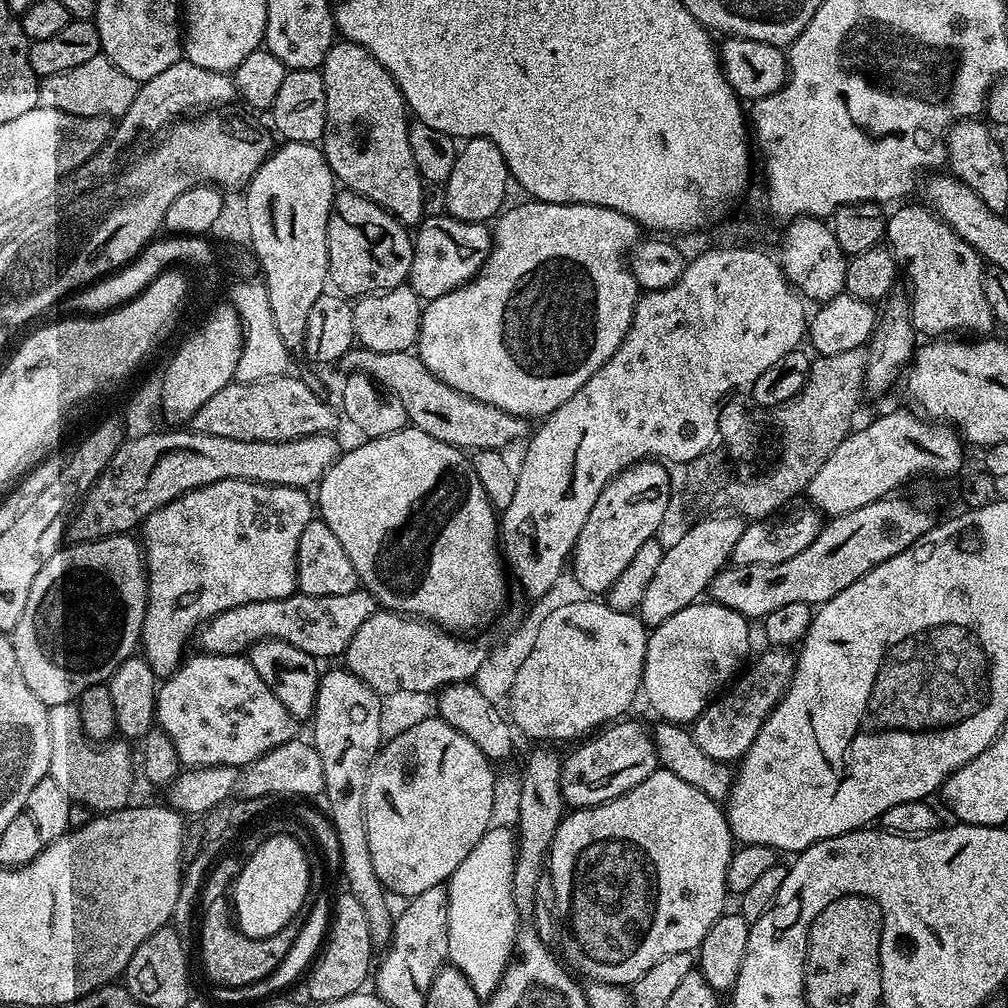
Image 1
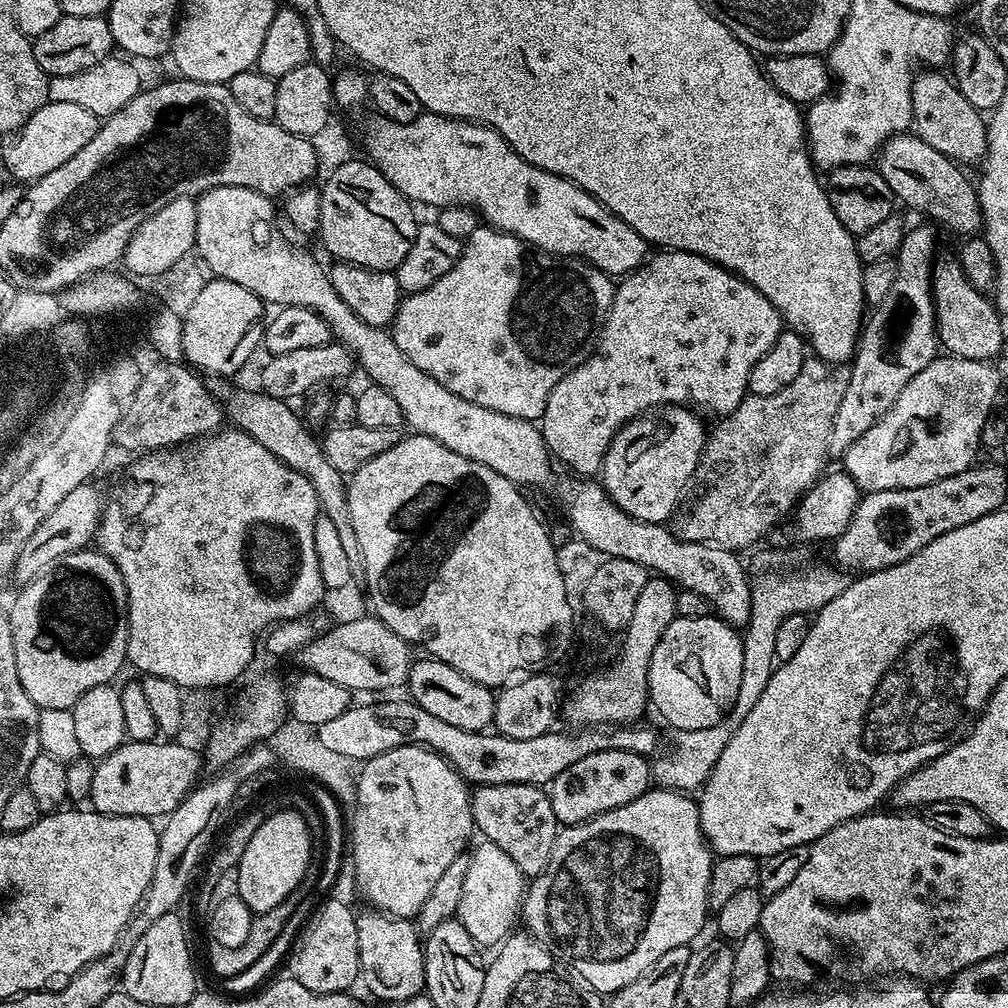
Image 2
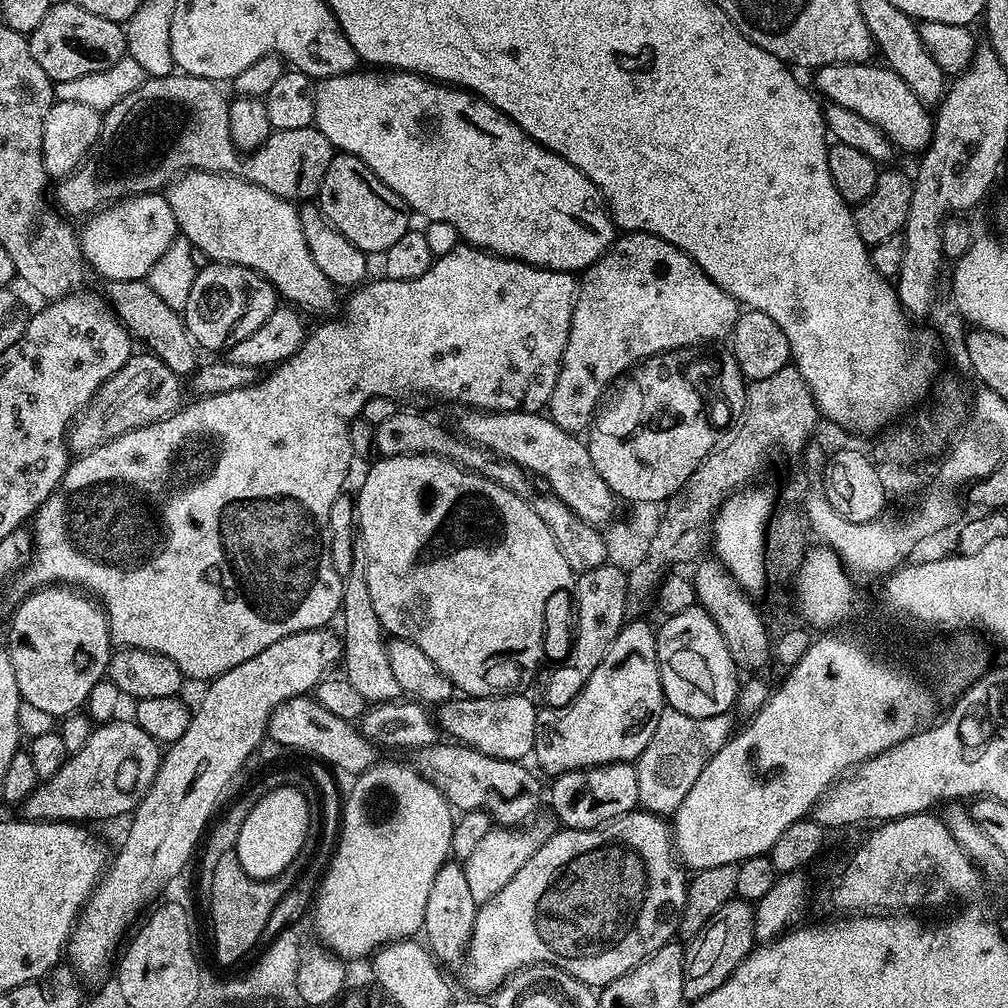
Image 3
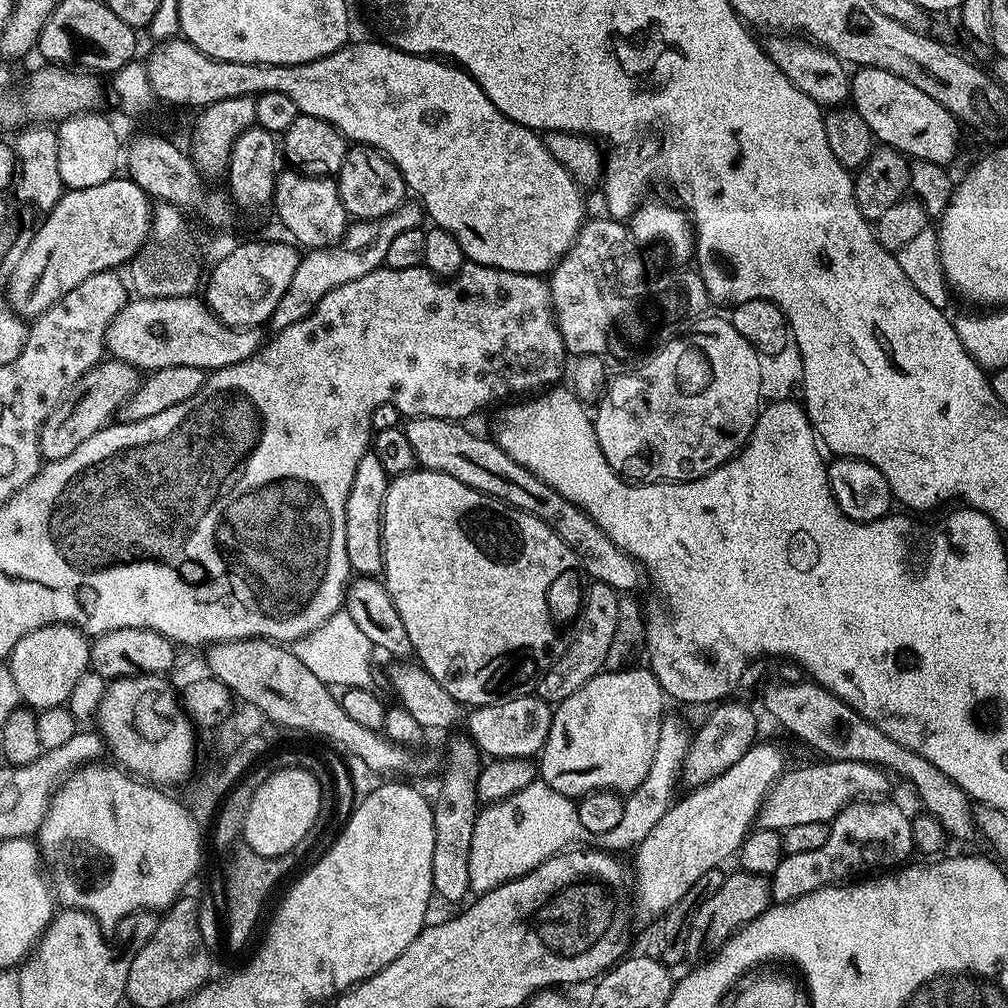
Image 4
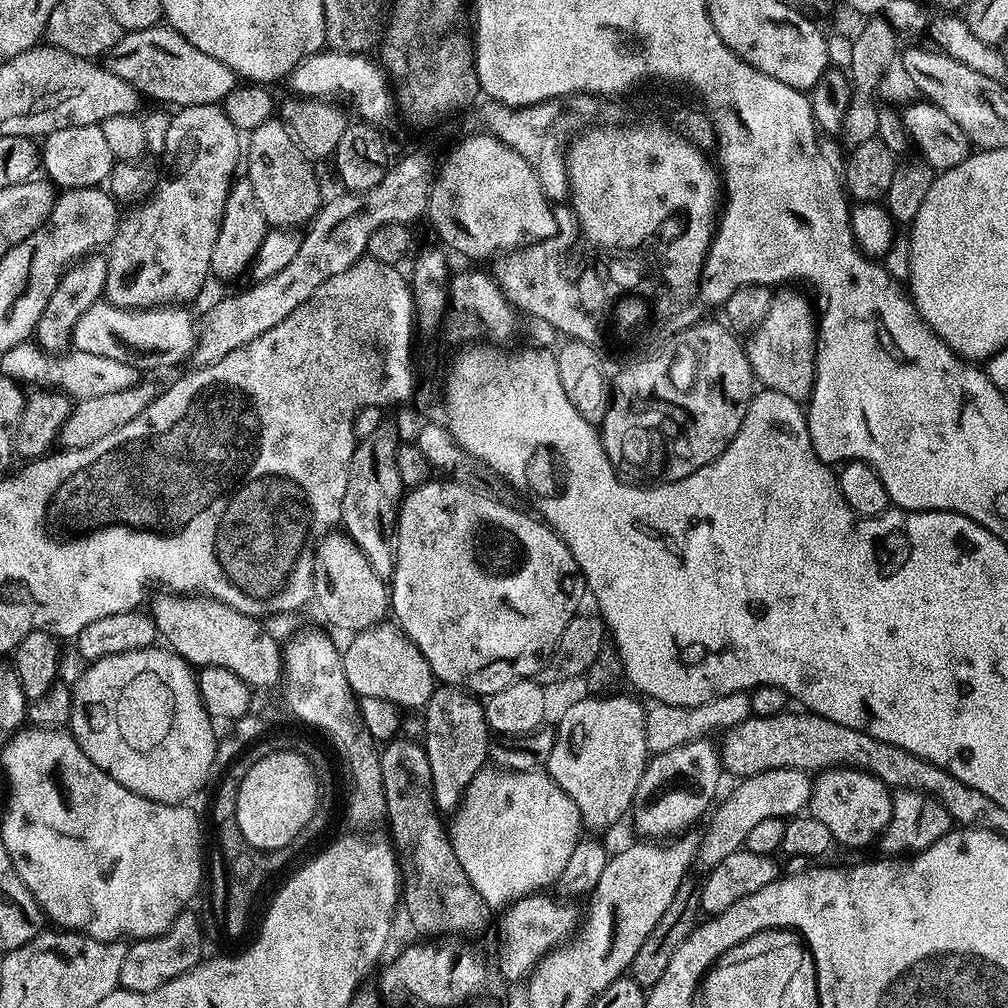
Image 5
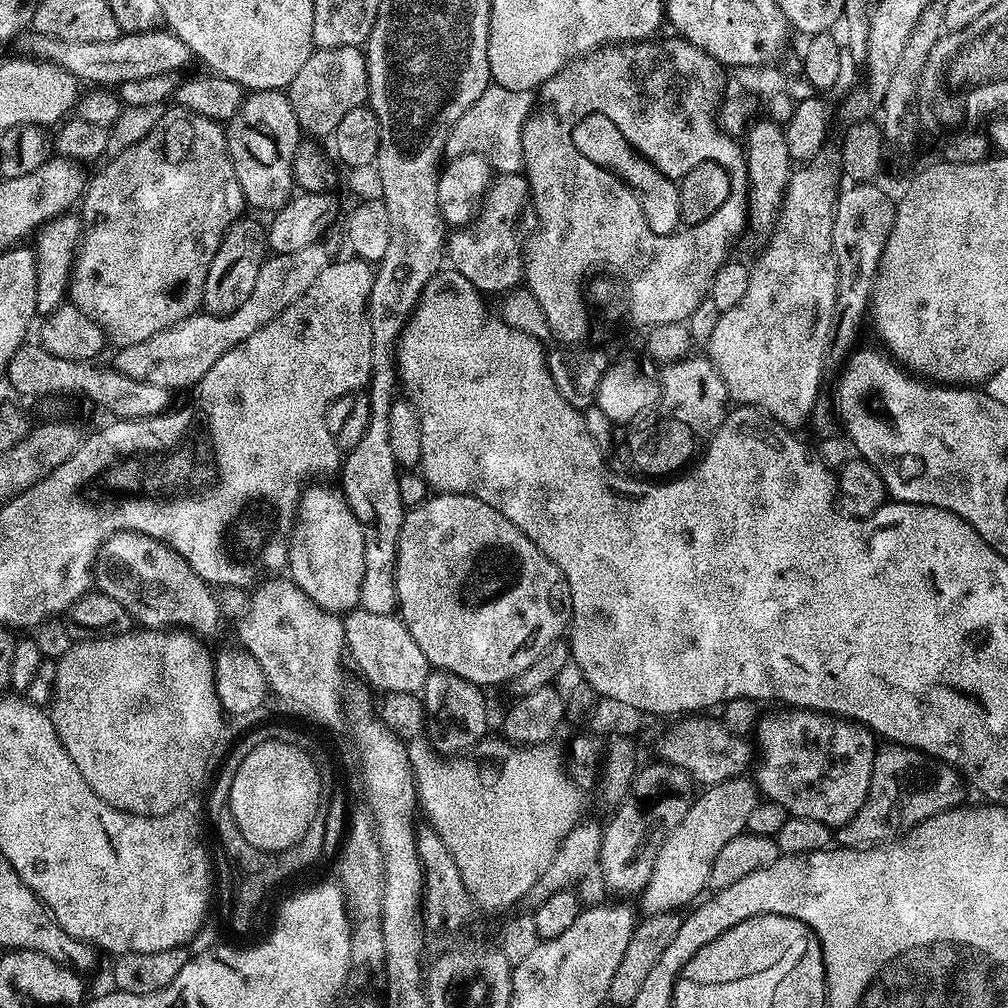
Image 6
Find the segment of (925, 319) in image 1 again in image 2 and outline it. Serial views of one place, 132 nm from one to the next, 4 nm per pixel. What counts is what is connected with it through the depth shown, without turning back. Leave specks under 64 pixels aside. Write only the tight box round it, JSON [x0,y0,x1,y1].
[932,258,1006,361]

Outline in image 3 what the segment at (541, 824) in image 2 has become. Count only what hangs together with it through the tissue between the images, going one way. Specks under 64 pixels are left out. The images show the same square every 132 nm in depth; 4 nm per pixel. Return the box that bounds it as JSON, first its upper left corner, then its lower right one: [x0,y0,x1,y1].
[415,742,540,826]

